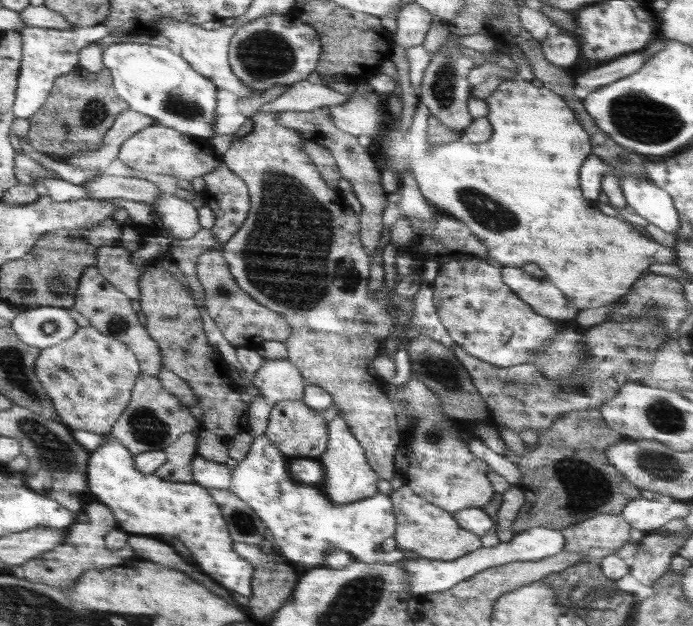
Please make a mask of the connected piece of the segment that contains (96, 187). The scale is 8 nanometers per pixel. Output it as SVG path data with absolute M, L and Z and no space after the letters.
M100 173L82 184L87 199L102 201L103 199L127 199L153 205L162 190L154 182L138 177L112 176Z

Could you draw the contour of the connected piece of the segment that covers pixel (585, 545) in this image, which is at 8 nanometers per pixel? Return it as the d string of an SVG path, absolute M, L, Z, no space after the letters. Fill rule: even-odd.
M598 514L560 529L566 537L566 551L584 553L584 562L602 560L614 554L630 537L630 524L622 515Z

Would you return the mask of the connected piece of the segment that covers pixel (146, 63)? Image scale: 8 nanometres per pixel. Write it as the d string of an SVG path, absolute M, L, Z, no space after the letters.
M112 43L104 50L102 62L113 75L116 91L129 103L130 110L146 114L155 124L168 126L190 137L210 140L218 136L214 131L217 86L198 74L175 48L149 43Z

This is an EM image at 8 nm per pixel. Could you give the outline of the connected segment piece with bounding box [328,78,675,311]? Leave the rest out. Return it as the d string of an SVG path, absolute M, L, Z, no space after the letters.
M522 78L504 80L485 99L489 106L489 121L493 125L488 141L474 144L465 136L460 136L454 142L434 147L428 144L426 136L428 117L431 114L424 103L417 104L410 130L402 136L400 128L390 128L391 118L388 110L385 104L380 102L378 94L370 91L370 87L369 85L366 88L364 94L355 90L348 102L328 105L334 126L358 138L361 135L374 138L373 151L376 148L382 149L384 143L388 143L388 150L382 154L382 169L379 172L385 193L397 192L400 186L398 179L402 179L403 173L409 167L428 203L436 210L456 218L474 237L484 242L487 256L492 258L496 265L521 268L529 263L536 264L545 272L548 280L566 296L566 300L570 300L570 306L580 311L612 304L614 300L629 292L640 275L648 272L650 265L675 263L674 248L658 243L645 231L640 232L630 224L606 216L597 208L596 202L582 195L578 172L582 162L590 156L592 144L588 131L582 127L574 111L558 94L544 87L536 87L531 81Z

